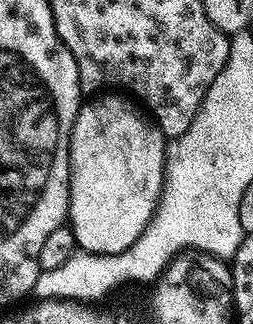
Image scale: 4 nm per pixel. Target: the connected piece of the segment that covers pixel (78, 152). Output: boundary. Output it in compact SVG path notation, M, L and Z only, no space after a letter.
M103 92L98 96L88 97L91 99L88 102L86 99L80 105L75 117L75 123L73 124L73 132L71 133L71 208L69 211L69 225L71 231L75 234L76 247L80 251L89 254L116 254L117 252L125 252L125 248L132 246L137 240L137 236L141 236L141 232L145 232L145 228L155 211L155 205L159 202L159 194L163 191L163 165L167 162L167 142L154 121L130 97L127 97L127 99L122 98L122 96L127 97L119 92Z

